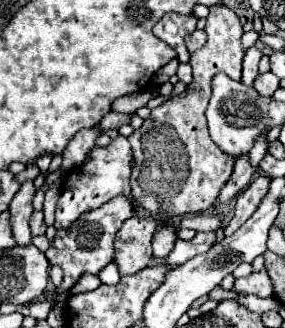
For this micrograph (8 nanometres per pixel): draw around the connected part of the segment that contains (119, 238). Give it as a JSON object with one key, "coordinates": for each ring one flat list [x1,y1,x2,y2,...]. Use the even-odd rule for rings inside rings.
{"coordinates":[[130,217,116,233,116,265,122,275,134,275,152,263,150,241,158,231,156,217]]}

